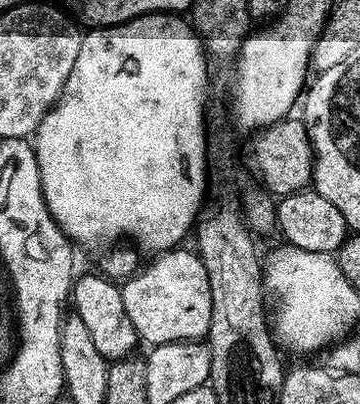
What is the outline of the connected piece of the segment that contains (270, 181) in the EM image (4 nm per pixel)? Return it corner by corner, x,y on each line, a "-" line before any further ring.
286,117
277,123
260,128
252,136
253,148
249,151
249,167
253,175
270,191
270,196
284,197
304,191
313,181
313,143
300,118

